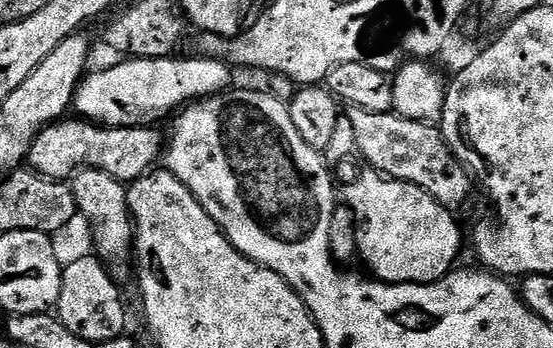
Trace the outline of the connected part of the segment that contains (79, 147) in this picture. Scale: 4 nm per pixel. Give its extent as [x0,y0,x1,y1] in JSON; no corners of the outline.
[28,117,163,185]

